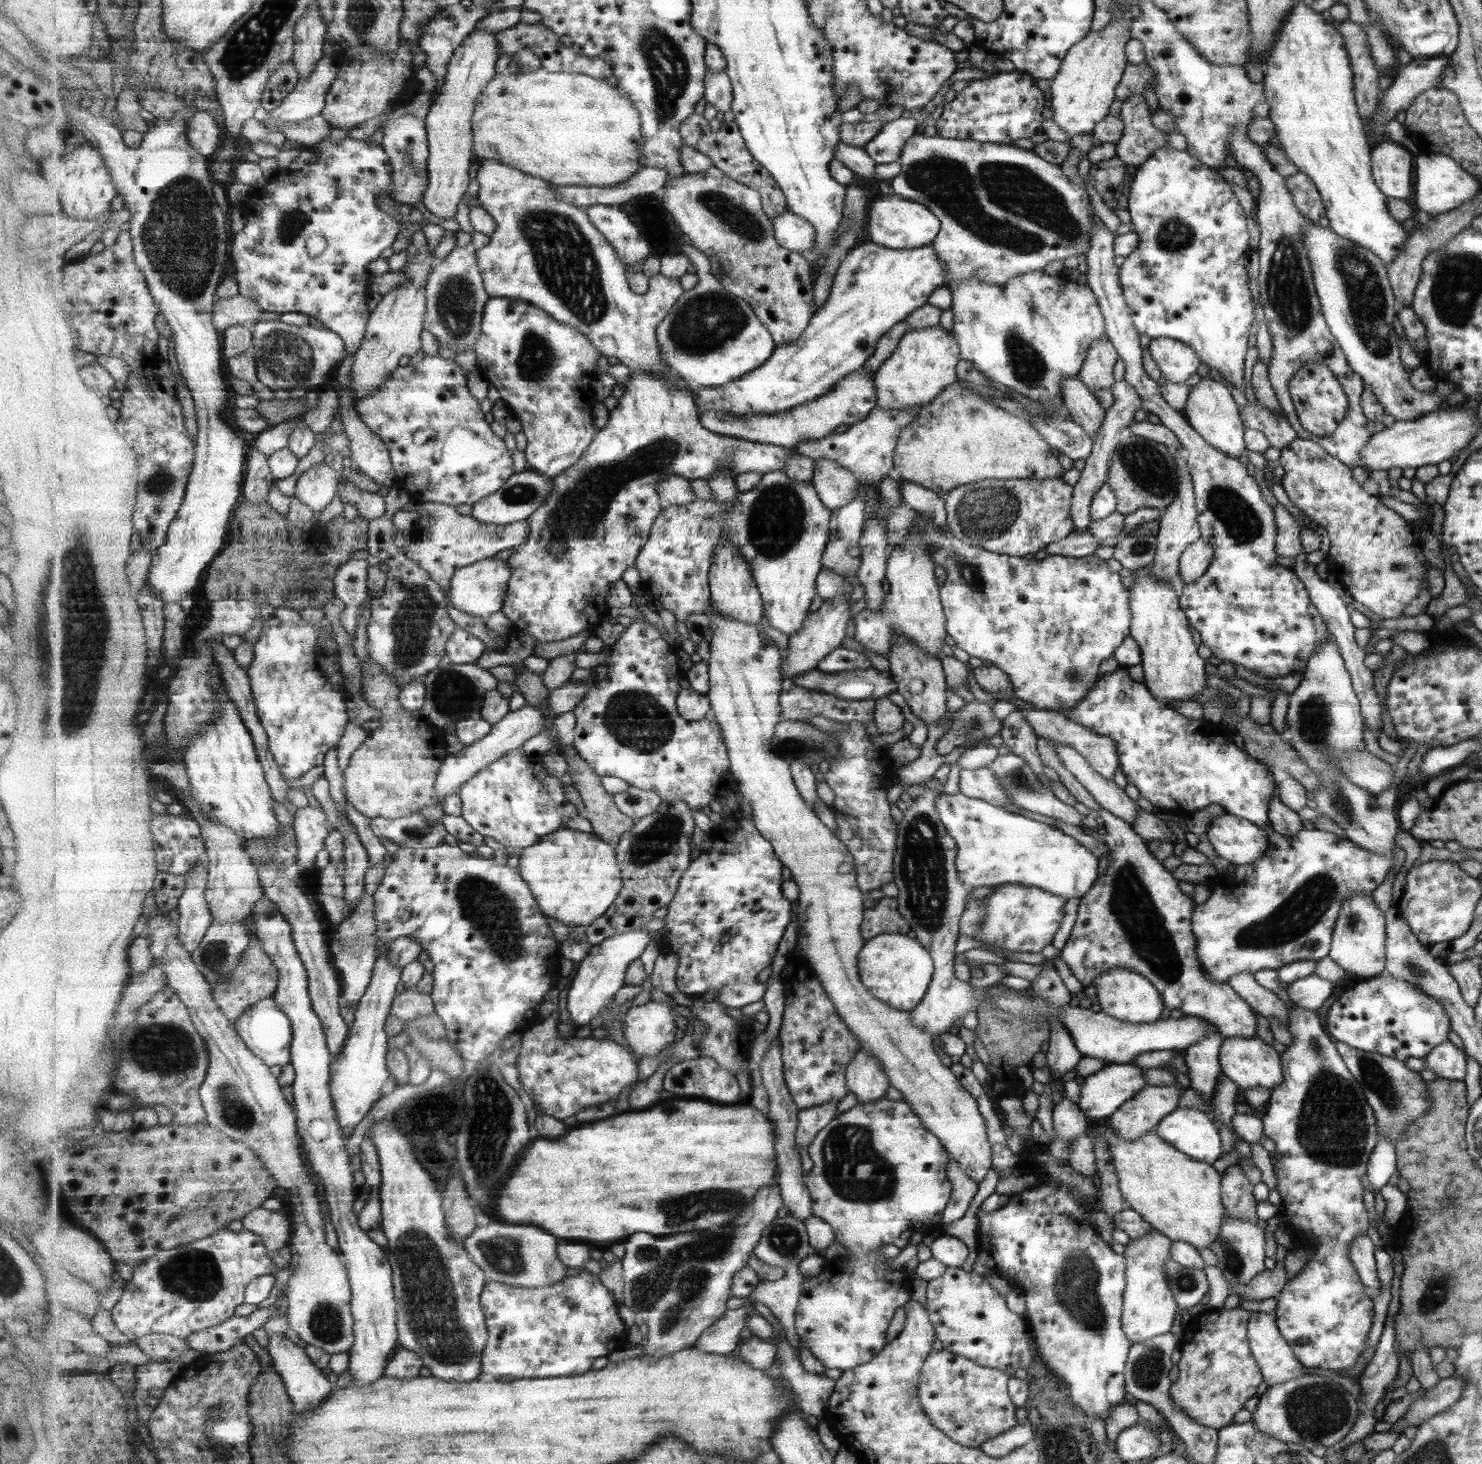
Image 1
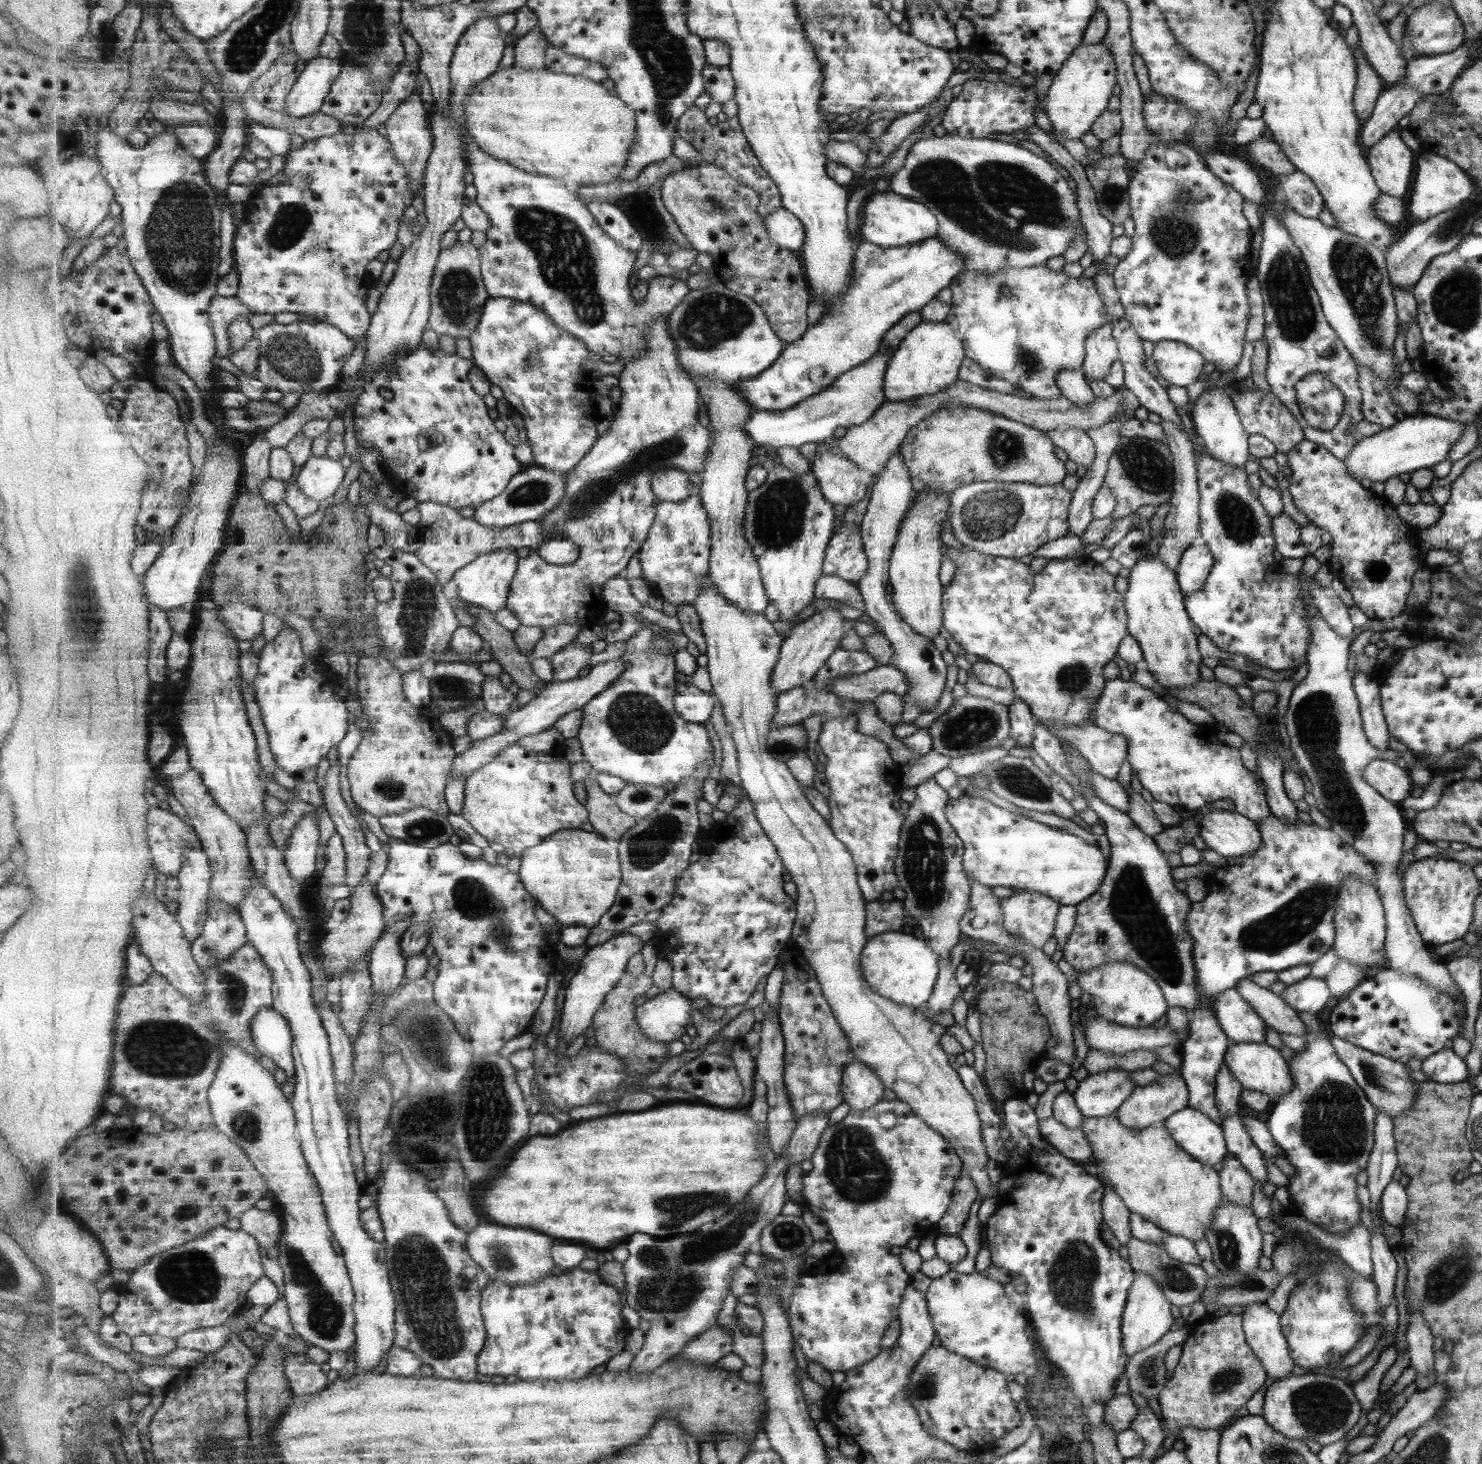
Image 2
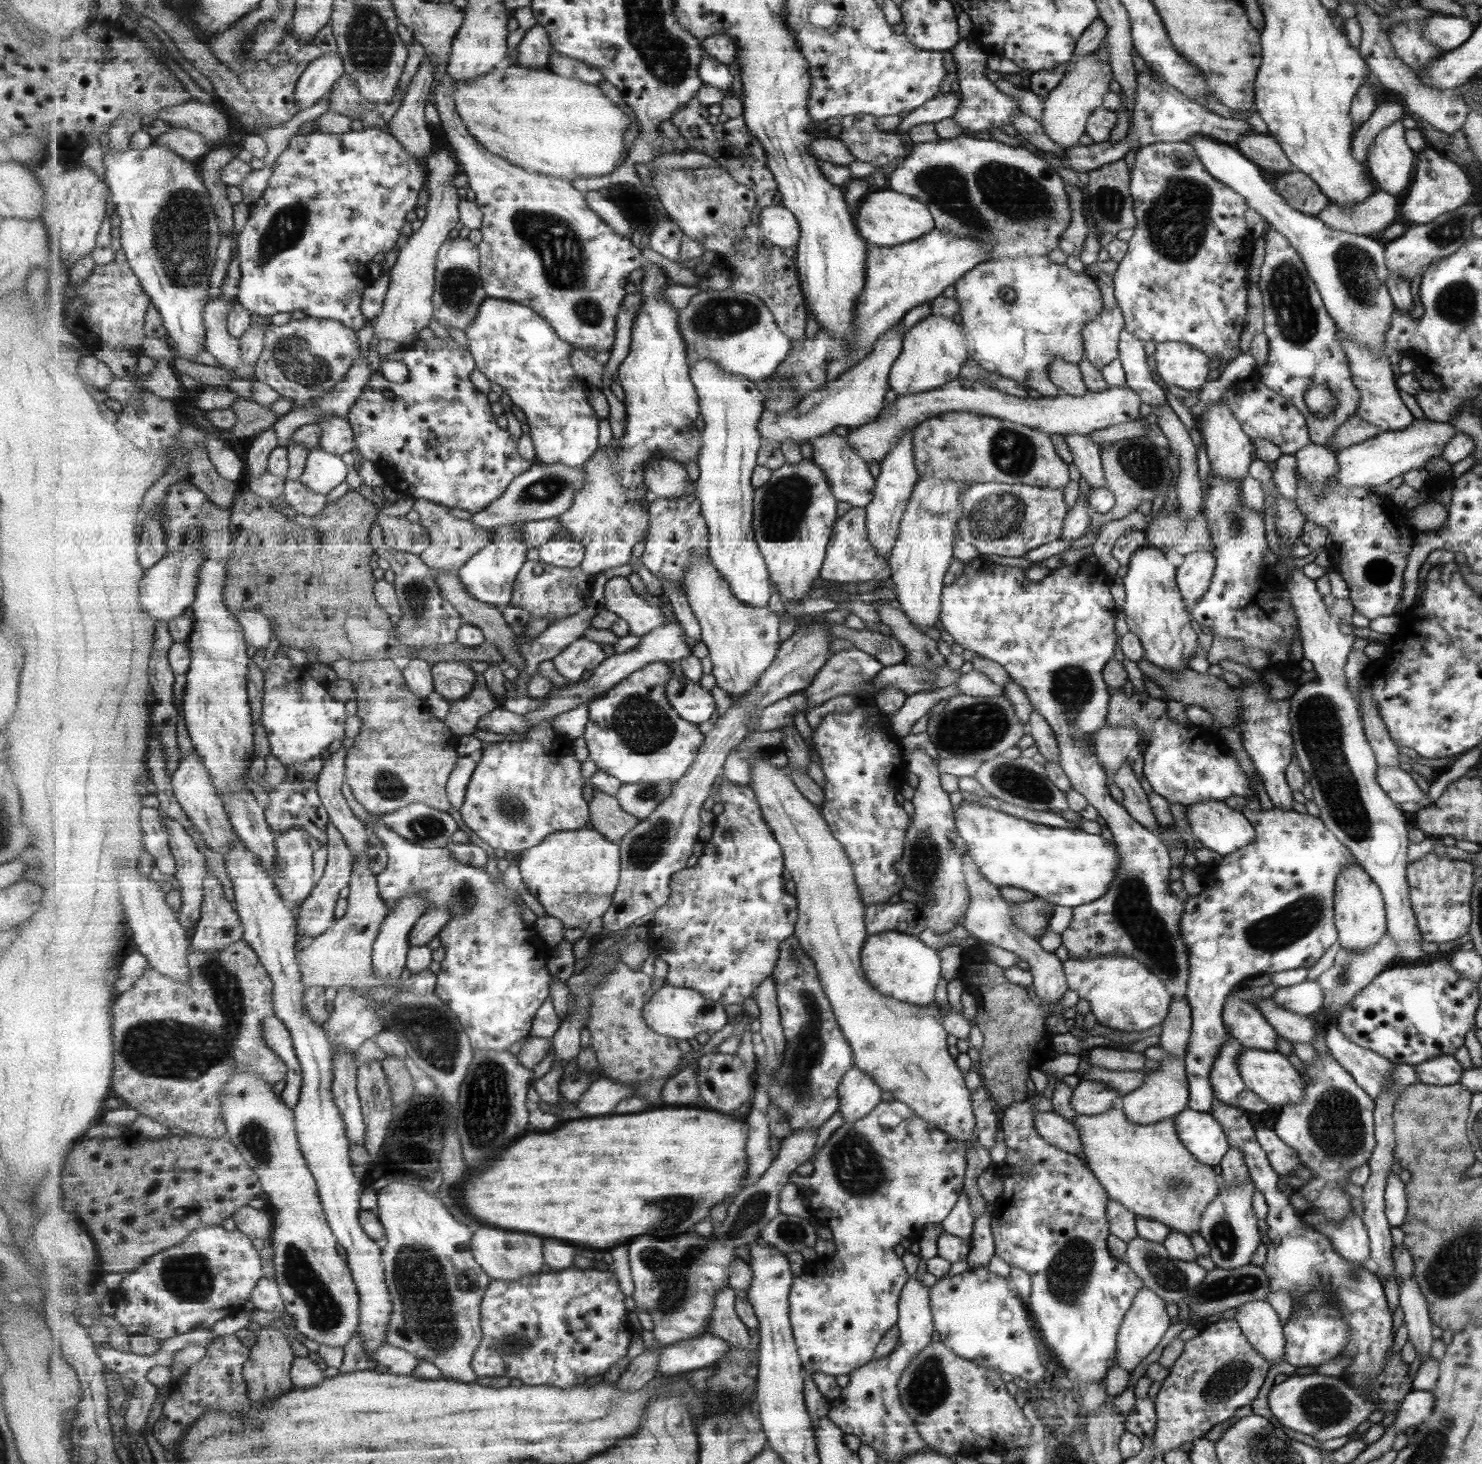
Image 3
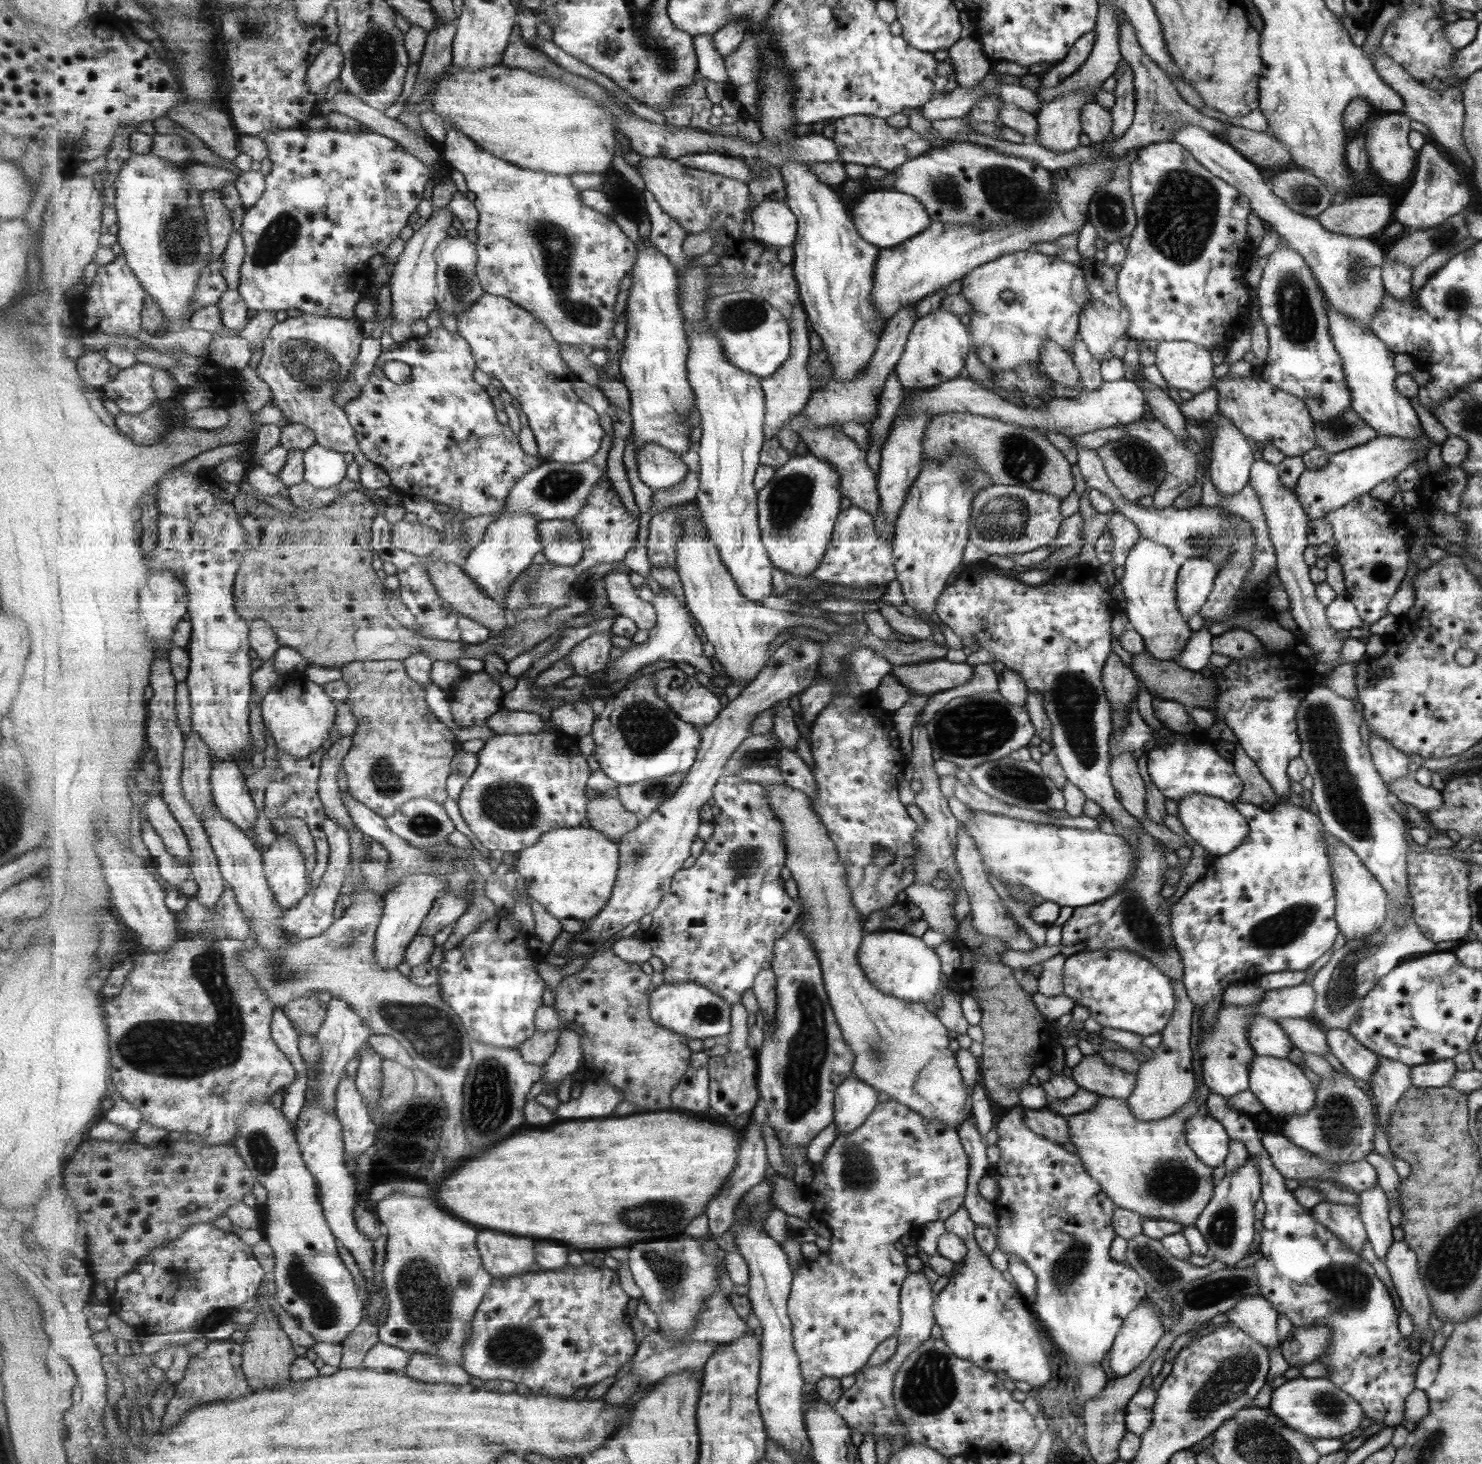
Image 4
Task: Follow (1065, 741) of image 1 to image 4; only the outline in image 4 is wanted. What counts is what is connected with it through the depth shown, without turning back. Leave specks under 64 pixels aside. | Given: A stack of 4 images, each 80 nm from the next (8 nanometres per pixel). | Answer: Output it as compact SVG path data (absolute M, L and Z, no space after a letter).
M1132 701L1129 710L1129 726L1123 728L1121 732L1110 733L1109 759L1118 756L1122 752L1136 753L1137 757L1145 751L1145 743L1151 738L1152 729L1140 718L1136 706L1136 701Z

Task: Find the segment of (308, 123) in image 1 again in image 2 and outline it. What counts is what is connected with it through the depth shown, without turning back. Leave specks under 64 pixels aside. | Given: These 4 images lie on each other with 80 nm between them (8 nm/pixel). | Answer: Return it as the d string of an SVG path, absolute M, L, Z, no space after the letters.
M253 95L242 96L238 101L245 107L247 114L253 120L265 126L286 130L289 134L297 134L305 142L317 140L324 136L340 133L343 124L340 120L325 114L322 110L306 117L292 117L265 108Z

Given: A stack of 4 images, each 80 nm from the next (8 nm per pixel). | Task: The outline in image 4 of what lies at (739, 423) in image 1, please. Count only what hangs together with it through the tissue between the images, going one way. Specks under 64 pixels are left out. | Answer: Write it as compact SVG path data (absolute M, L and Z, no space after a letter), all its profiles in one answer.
M906 304L903 308L900 308L893 317L883 327L883 332L878 336L877 347L875 347L874 354L870 356L869 364L865 371L861 371L858 375L855 375L854 381L849 383L840 383L835 380L828 381L827 385L822 389L815 389L815 392L811 395L808 403L804 406L804 409L788 420L777 432L776 436L779 438L780 431L784 428L788 428L793 432L796 432L801 436L802 430L806 426L833 426L833 424L843 424L844 422L855 422L855 424L862 424L866 426L867 422L874 420L876 417L876 410L879 400L879 395L883 388L883 382L887 378L887 374L894 370L896 362L900 359L901 353L906 343L906 337L909 334L909 330L913 328L915 322L916 304Z

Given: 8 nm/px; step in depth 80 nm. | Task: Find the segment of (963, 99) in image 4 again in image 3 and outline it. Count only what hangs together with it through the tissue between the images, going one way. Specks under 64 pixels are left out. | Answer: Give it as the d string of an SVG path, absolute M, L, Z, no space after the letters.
M949 93L937 94L933 99L927 100L921 107L909 111L907 116L900 118L895 130L898 136L904 138L908 136L910 128L918 126L918 124L925 124L925 122L939 122L943 118L950 118L953 114L956 104L959 102L960 94Z

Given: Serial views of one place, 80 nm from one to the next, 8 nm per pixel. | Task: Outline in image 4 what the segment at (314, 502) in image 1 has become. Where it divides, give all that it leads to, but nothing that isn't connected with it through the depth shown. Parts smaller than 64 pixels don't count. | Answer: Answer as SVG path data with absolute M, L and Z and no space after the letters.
M319 443L305 452L304 480L315 488L333 488L347 478L347 462L342 452Z

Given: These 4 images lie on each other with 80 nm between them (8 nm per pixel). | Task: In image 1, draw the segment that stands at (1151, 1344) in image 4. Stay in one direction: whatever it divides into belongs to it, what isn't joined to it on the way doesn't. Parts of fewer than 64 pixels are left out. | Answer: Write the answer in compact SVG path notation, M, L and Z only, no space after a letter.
M1151 1231L1135 1240L1129 1239L1122 1255L1125 1257L1126 1287L1122 1293L1121 1323L1130 1344L1169 1332L1177 1312L1175 1296L1165 1280L1164 1264L1171 1255L1172 1241L1163 1233Z

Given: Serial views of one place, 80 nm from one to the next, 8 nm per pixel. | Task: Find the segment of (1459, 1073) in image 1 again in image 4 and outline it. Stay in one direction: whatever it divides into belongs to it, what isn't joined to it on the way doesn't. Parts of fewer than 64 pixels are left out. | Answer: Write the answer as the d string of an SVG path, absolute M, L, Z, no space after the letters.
M1443 1059L1410 1067L1410 1077L1414 1087L1439 1088L1446 1087L1456 1071L1452 1059Z

